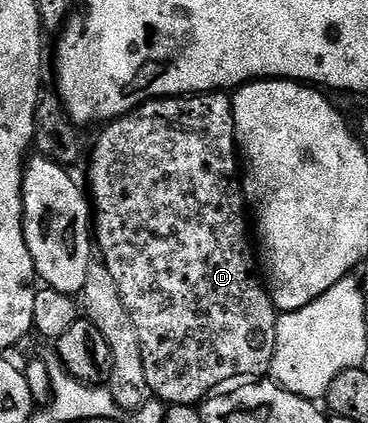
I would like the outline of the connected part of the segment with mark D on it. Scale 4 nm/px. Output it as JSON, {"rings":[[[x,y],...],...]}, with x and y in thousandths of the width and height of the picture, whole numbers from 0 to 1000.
{"rings":[[[598,215],[405,236],[345,274],[296,286],[277,307],[255,340],[255,362],[245,369],[239,463],[250,475],[250,548],[261,560],[264,593],[266,586],[277,593],[274,622],[293,629],[315,678],[326,686],[337,733],[348,733],[348,745],[370,768],[370,790],[380,799],[391,837],[391,894],[402,894],[410,929],[454,960],[538,960],[606,922],[660,917],[720,901],[734,889],[761,740],[734,712],[726,674],[696,641],[696,586],[685,574],[685,539],[682,532],[679,539],[668,532],[674,485],[663,435],[652,423],[652,362],[636,326],[636,248],[628,229],[611,215]]]}

